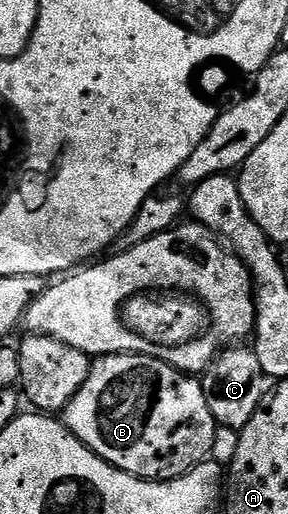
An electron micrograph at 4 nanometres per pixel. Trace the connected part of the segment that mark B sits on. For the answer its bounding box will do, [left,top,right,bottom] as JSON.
[63,355,219,481]

